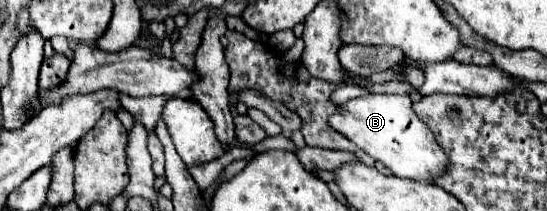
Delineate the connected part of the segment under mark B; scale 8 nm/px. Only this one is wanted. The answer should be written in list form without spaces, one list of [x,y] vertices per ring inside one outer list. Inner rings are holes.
[[[368,95],[352,99],[330,117],[328,121],[336,131],[346,135],[352,143],[382,161],[394,175],[434,185],[438,177],[450,171],[450,157],[438,145],[430,127],[418,119],[408,95]]]

